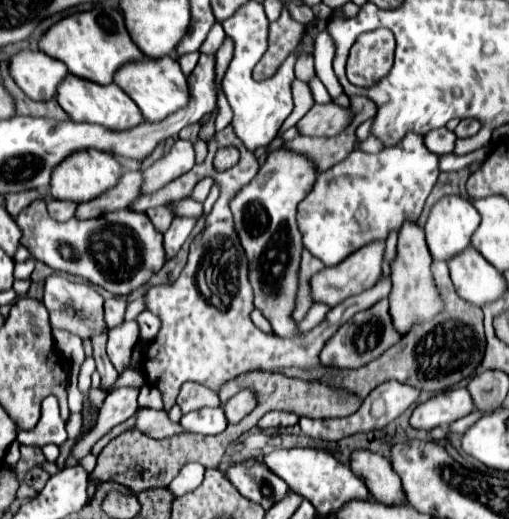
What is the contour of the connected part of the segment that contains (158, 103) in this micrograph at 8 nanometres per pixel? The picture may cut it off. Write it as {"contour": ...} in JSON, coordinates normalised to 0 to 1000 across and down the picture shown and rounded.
{"contour":[[[322,106],[314,114],[283,110],[279,118],[244,121],[244,129],[228,137],[224,160],[259,187],[259,195],[275,206],[287,233],[318,233],[330,218],[342,218],[342,214],[365,206],[365,198],[373,191],[369,160],[365,160],[365,148],[361,148],[350,118],[342,118],[330,106]]]}

